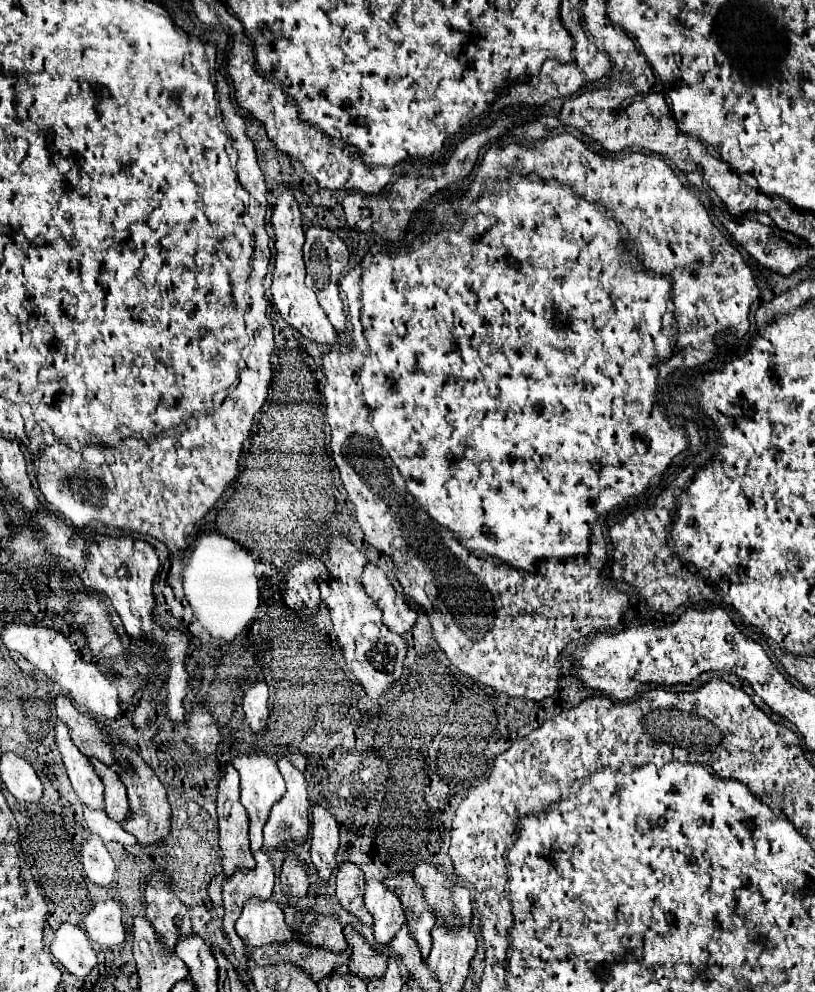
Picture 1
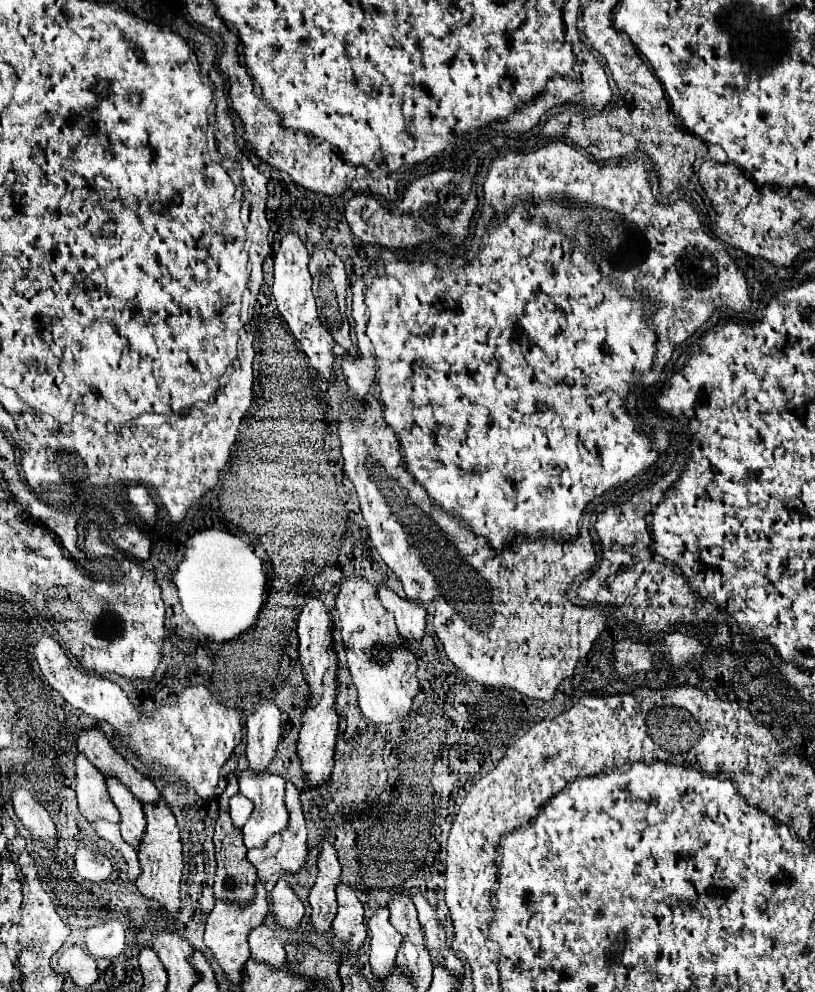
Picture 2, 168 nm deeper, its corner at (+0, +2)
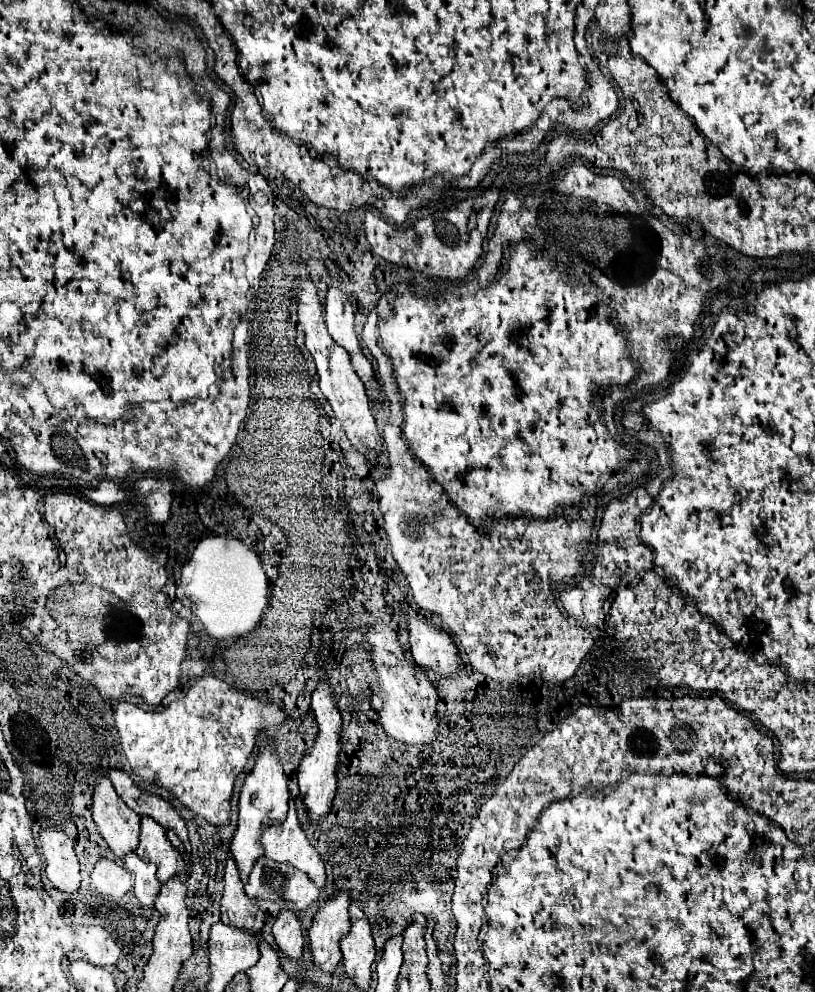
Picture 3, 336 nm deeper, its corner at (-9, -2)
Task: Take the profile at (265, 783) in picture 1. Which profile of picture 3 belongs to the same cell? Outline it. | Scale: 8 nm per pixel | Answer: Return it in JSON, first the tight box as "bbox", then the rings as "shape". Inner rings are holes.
{"bbox":[262,800,326,890],"shape":[[[290,800],[288,818],[284,824],[272,824],[262,830],[262,846],[266,852],[266,858],[272,858],[276,862],[290,864],[302,872],[306,872],[312,882],[324,890],[326,886],[326,872],[324,862],[316,854],[314,846],[308,844],[308,838],[300,826],[294,800]]]}

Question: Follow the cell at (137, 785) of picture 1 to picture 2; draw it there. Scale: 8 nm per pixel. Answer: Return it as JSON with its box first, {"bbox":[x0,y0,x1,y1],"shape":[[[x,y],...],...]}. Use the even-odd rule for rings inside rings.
{"bbox":[137,798,183,922],"shape":[[[159,798],[155,804],[143,804],[147,826],[141,838],[139,846],[139,866],[141,876],[137,878],[137,888],[149,896],[159,900],[159,904],[169,912],[169,920],[173,922],[173,914],[179,910],[179,880],[183,870],[183,856],[181,856],[181,842],[179,842],[179,828],[175,824],[175,816],[165,802],[165,798]]]}

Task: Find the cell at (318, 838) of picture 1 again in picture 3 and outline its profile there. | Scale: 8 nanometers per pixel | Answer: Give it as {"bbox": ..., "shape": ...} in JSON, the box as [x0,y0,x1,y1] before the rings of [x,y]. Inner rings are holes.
{"bbox":[308,894,352,974],"shape":[[[338,894],[318,910],[308,932],[308,946],[316,970],[332,974],[340,964],[340,940],[350,932],[350,902],[352,900],[346,898],[346,894]]]}

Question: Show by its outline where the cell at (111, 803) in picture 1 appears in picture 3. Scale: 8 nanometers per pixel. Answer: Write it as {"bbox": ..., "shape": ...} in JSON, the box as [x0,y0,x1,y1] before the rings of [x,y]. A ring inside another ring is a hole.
{"bbox":[136,818,186,884],"shape":[[[142,818],[140,844],[138,844],[136,854],[144,862],[154,862],[158,866],[156,876],[162,884],[174,876],[186,882],[186,862],[182,854],[170,844],[166,830],[160,824],[156,824],[156,820]]]}

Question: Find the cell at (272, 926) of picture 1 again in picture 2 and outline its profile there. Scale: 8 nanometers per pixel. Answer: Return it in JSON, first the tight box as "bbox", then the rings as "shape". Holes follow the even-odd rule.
{"bbox":[249,924,285,968],"shape":[[[261,924],[249,932],[249,946],[251,946],[251,958],[257,962],[267,962],[273,968],[279,968],[285,964],[285,948],[283,940],[277,936],[277,932],[269,924]]]}

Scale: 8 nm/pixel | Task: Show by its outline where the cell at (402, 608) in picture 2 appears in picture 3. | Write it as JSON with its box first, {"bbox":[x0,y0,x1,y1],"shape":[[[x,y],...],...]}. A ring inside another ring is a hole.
{"bbox":[410,620,460,678],"shape":[[[410,620],[410,650],[418,666],[426,670],[434,670],[444,678],[450,678],[460,670],[458,648],[452,638],[428,624],[428,620]]]}

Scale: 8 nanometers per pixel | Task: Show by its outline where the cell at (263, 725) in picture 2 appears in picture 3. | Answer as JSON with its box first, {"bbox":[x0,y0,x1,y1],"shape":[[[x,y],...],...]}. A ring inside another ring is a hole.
{"bbox":[230,744,290,884],"shape":[[[264,744],[262,750],[258,752],[254,770],[246,776],[246,782],[242,786],[238,830],[230,842],[230,854],[238,866],[242,884],[248,882],[248,874],[252,872],[254,862],[264,854],[264,848],[260,844],[260,830],[274,822],[284,822],[284,818],[288,814],[288,800],[290,800],[290,794],[288,794],[286,778],[282,774],[282,764],[280,764],[278,756],[274,754],[274,750],[270,748],[270,744]]]}

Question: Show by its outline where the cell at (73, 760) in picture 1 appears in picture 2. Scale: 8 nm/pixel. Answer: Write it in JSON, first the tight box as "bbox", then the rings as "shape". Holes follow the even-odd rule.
{"bbox":[75,754,119,822],"shape":[[[77,754],[75,758],[75,780],[77,780],[77,802],[81,814],[89,820],[109,820],[119,822],[119,810],[111,802],[107,794],[107,784],[103,774],[87,760],[83,754]]]}

